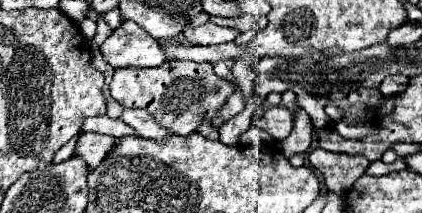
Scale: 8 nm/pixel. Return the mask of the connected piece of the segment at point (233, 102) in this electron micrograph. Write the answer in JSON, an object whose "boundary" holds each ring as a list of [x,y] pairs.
{"boundary":[[[235,85],[235,93],[231,93],[231,97],[227,97],[223,109],[219,109],[219,117],[215,117],[215,121],[211,123],[213,129],[219,129],[231,117],[235,117],[237,113],[241,113],[243,107],[245,107],[245,97],[243,97],[243,93],[239,93],[239,85]]]}

